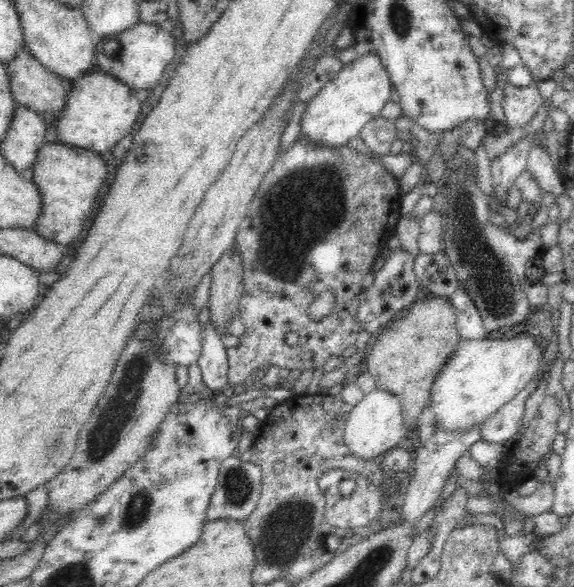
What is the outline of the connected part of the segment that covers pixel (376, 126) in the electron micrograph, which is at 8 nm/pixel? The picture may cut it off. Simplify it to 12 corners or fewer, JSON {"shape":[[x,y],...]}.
{"shape":[[378,116],[359,136],[373,154],[389,153],[397,139],[393,120]]}

